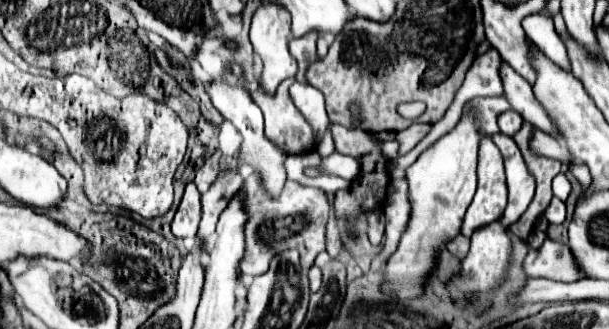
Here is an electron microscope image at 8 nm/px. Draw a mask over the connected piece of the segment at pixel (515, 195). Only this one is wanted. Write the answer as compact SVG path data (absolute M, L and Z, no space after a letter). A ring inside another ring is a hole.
M497 134L495 138L491 138L497 148L503 154L505 160L505 174L507 174L507 186L509 186L509 204L503 212L501 222L505 226L511 226L529 206L529 202L533 200L535 194L535 178L529 174L527 164L523 160L523 156L519 154L519 148L515 146L511 136L505 134Z

